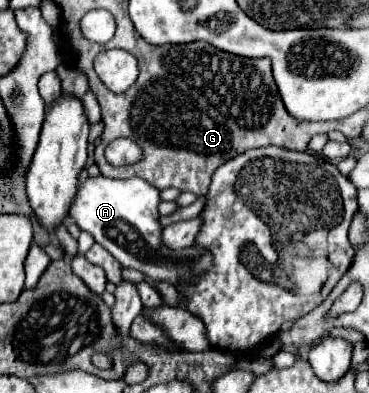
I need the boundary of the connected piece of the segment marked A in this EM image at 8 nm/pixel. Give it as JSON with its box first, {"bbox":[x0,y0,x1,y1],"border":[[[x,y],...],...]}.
{"bbox":[69,176,211,282],"border":[[[97,176],[87,178],[83,184],[79,184],[77,196],[69,208],[69,216],[81,230],[89,232],[97,244],[107,248],[121,262],[121,266],[143,272],[151,282],[189,282],[189,278],[197,278],[199,274],[209,270],[211,254],[201,248],[183,248],[179,252],[163,248],[157,212],[159,202],[159,190],[143,178],[113,180]]]}

